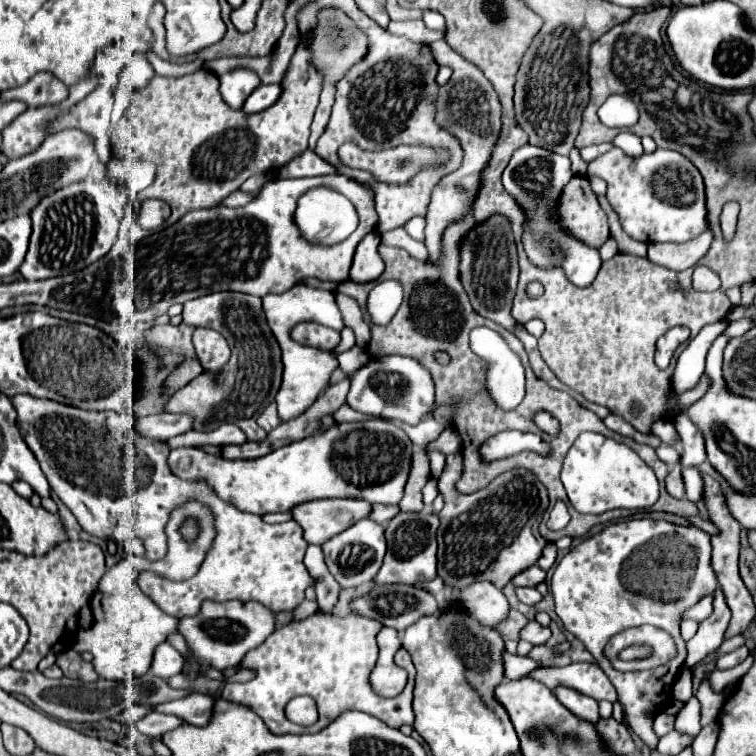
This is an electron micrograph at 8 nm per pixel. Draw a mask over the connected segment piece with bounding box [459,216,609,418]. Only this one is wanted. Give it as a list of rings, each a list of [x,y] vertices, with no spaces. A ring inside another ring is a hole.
[[[491,216],[487,222],[483,222],[481,226],[473,228],[467,238],[461,244],[461,282],[465,292],[469,294],[471,306],[477,314],[481,314],[483,318],[489,318],[497,324],[501,324],[504,328],[517,334],[517,338],[524,344],[529,360],[531,360],[531,368],[537,372],[539,378],[543,378],[551,388],[555,390],[565,390],[569,394],[573,394],[585,408],[593,410],[599,418],[605,418],[609,414],[607,408],[597,406],[589,400],[583,400],[581,396],[577,396],[571,388],[567,388],[561,380],[557,380],[557,376],[549,370],[549,366],[543,362],[539,350],[537,350],[537,338],[531,336],[525,327],[516,322],[511,315],[511,304],[513,304],[513,296],[517,292],[517,276],[519,276],[519,266],[517,266],[517,250],[515,250],[515,240],[513,240],[513,232],[511,232],[511,224],[505,216]]]

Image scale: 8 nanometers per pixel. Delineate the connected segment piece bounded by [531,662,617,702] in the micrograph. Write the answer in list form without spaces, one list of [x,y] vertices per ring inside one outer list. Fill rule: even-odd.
[[[577,662],[577,664],[563,666],[563,668],[545,668],[545,670],[541,668],[541,670],[533,672],[531,678],[541,680],[551,690],[555,686],[565,684],[595,700],[609,700],[609,702],[617,700],[613,684],[609,682],[607,674],[597,664]]]

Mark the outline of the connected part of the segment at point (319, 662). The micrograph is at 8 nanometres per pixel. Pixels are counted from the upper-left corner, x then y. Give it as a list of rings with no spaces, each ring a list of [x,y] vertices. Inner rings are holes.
[[[315,612],[305,620],[291,622],[277,632],[273,632],[265,644],[247,652],[241,660],[239,668],[255,670],[255,678],[249,682],[227,682],[221,690],[221,698],[249,704],[259,716],[263,716],[265,724],[273,734],[313,734],[331,724],[345,710],[361,710],[379,720],[383,720],[391,728],[401,728],[403,724],[413,724],[413,682],[415,682],[415,666],[405,648],[395,654],[395,662],[407,670],[409,680],[405,690],[395,698],[385,698],[375,694],[371,688],[369,676],[377,662],[378,647],[376,636],[383,626],[377,620],[361,618],[361,616],[333,616],[325,612]],[[307,694],[317,702],[319,720],[313,726],[301,726],[289,722],[283,706],[295,698]]]

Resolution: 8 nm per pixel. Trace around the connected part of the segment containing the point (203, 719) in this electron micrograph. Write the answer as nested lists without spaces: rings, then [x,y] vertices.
[[[193,692],[187,698],[169,700],[165,704],[155,706],[157,712],[179,716],[183,722],[193,726],[205,726],[211,720],[211,708],[213,708],[213,698],[199,692]]]

